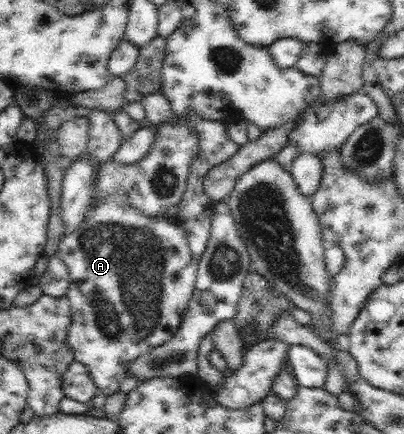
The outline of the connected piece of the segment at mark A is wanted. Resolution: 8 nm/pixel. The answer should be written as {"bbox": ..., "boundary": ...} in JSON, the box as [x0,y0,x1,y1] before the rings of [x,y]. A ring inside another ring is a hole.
{"bbox":[56,192,199,397],"boundary":[[[114,192],[105,198],[101,205],[92,206],[89,213],[85,216],[83,224],[77,230],[66,233],[61,237],[56,254],[67,265],[70,278],[68,296],[72,310],[72,322],[70,323],[66,341],[71,351],[73,351],[74,360],[81,362],[81,364],[87,367],[98,390],[108,397],[119,391],[121,383],[129,374],[129,365],[135,359],[139,358],[141,354],[169,342],[169,339],[173,338],[173,335],[179,330],[184,312],[189,308],[189,301],[195,290],[199,259],[192,257],[188,242],[186,241],[186,232],[182,229],[177,218],[175,218],[174,212],[169,212],[159,217],[143,215],[141,211],[133,209],[129,205],[128,194],[124,194],[124,192]]]}

